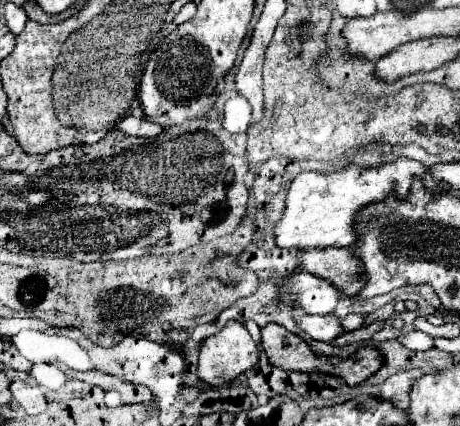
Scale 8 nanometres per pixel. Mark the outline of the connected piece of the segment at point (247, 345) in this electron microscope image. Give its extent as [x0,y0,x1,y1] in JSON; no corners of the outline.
[196,321,260,387]

